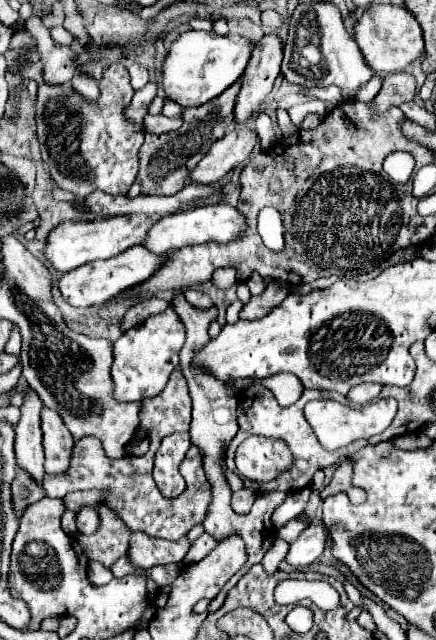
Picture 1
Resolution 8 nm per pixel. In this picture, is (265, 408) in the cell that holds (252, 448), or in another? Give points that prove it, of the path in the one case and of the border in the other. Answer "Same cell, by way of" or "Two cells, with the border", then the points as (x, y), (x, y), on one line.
Two cells, with the border (239, 475), (236, 468), (236, 450), (252, 435), (280, 439), (286, 442), (290, 452), (292, 452), (292, 456)

